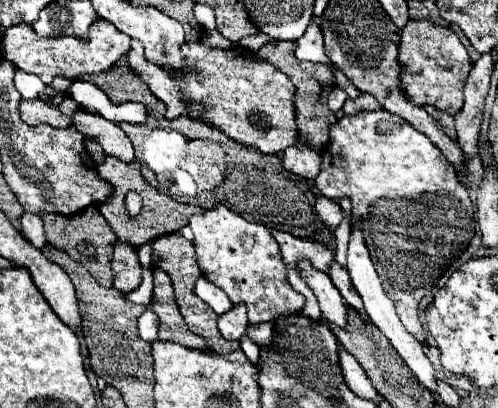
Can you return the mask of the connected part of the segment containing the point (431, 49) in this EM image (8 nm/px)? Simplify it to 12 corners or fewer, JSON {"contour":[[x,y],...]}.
{"contour":[[410,20],[400,86],[456,114],[472,62],[454,30]]}

